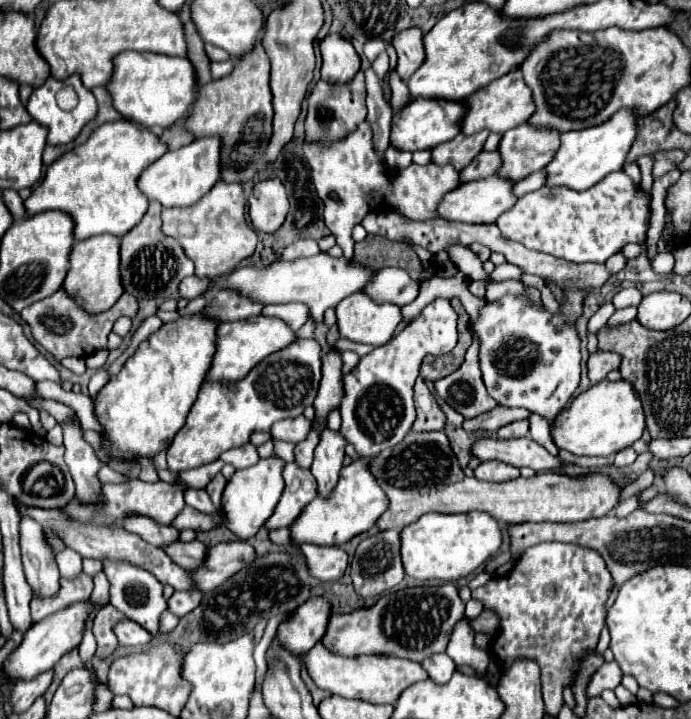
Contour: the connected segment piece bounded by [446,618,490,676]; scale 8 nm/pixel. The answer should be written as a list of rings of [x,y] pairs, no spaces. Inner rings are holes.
[[[462,618],[454,626],[454,632],[450,634],[450,642],[448,642],[446,654],[460,666],[462,664],[472,666],[478,676],[482,676],[486,672],[488,662],[490,662],[486,650],[482,650],[482,648],[478,648],[474,644],[474,630],[470,628],[466,618]]]

